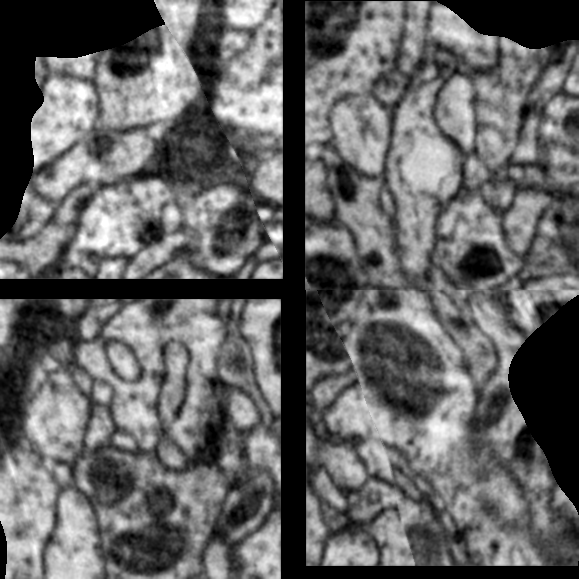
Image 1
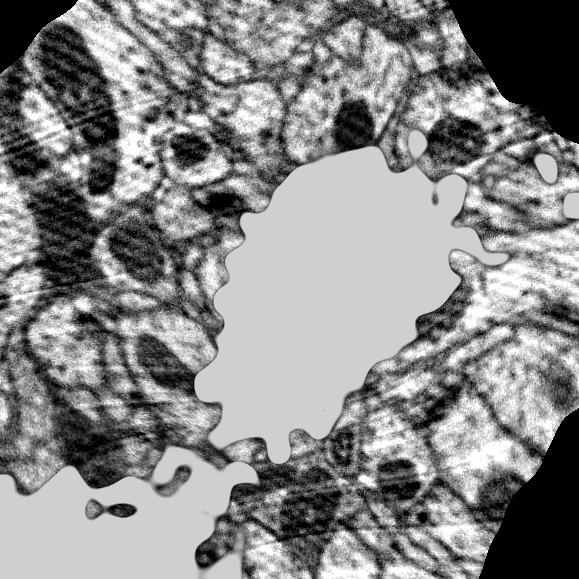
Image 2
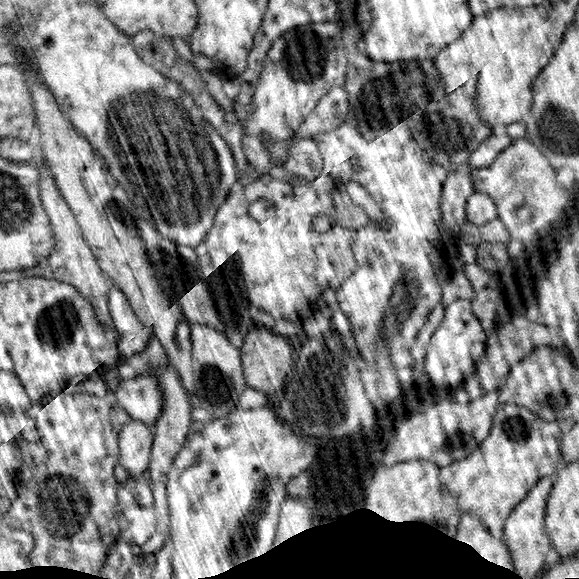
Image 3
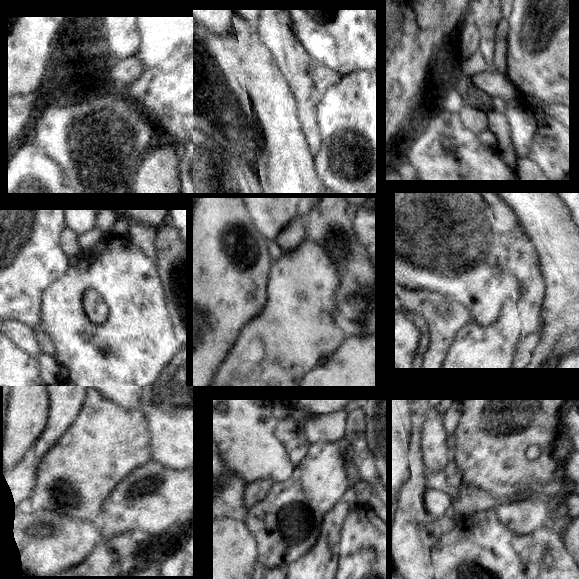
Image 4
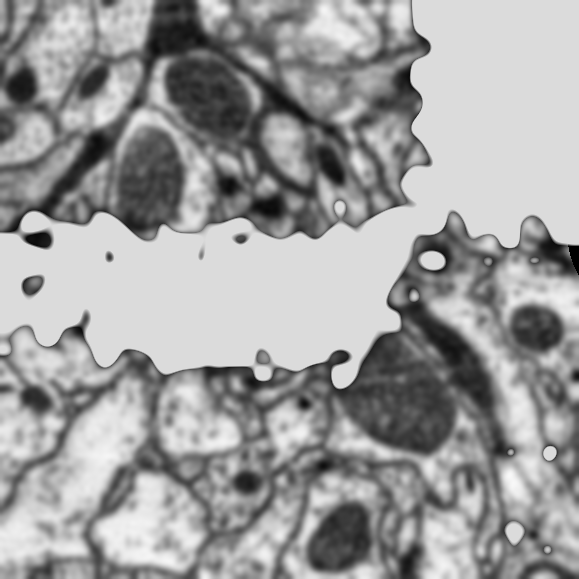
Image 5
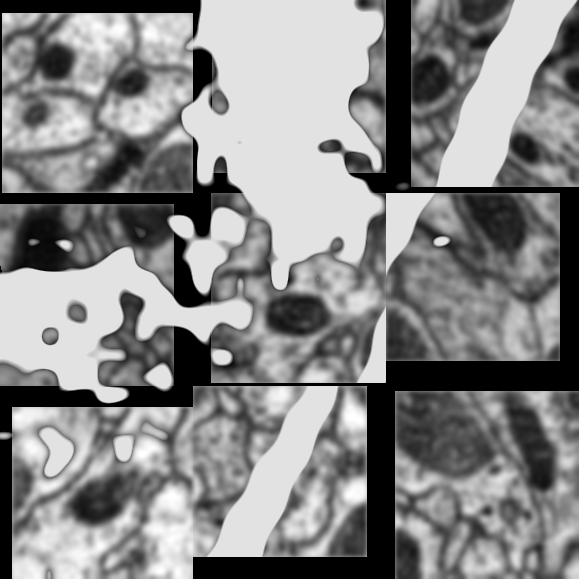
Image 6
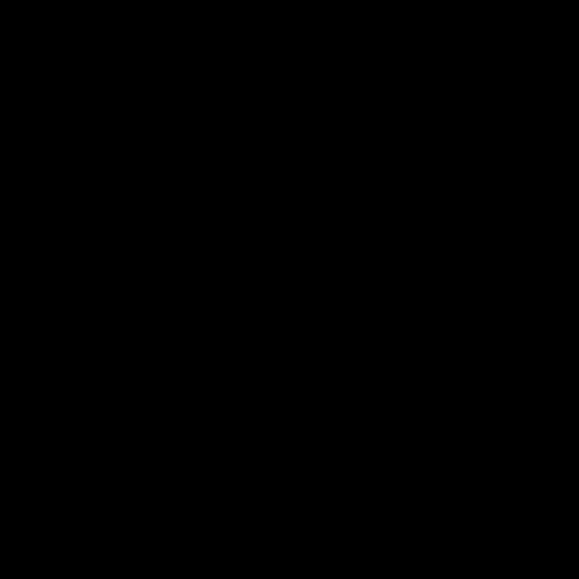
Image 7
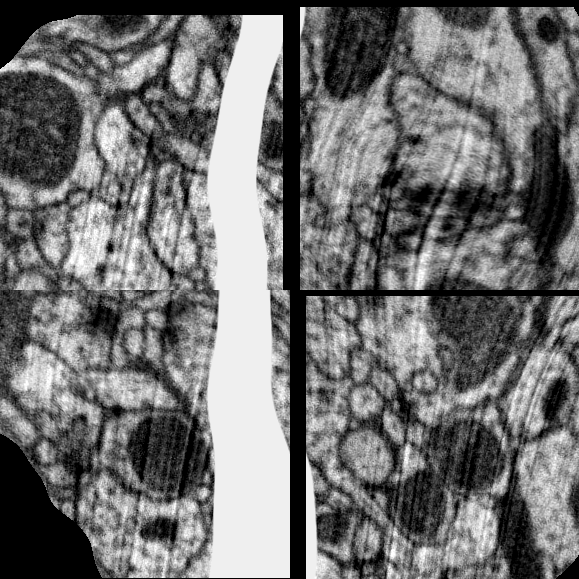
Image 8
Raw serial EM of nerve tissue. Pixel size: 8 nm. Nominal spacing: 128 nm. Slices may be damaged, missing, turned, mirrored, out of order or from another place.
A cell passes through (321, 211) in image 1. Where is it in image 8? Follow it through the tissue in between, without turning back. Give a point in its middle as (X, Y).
(369, 457)

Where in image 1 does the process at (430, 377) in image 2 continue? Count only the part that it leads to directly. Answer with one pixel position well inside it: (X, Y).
(343, 463)

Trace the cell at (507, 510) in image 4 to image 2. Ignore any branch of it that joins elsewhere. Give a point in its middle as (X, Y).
(346, 39)

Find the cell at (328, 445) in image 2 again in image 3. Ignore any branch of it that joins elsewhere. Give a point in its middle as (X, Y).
(333, 108)

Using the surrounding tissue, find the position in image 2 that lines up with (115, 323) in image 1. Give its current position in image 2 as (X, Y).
(149, 410)

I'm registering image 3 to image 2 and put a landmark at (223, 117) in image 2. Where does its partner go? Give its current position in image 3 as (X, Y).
(173, 393)

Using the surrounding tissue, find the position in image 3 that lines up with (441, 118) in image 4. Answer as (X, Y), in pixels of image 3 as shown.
(523, 240)

